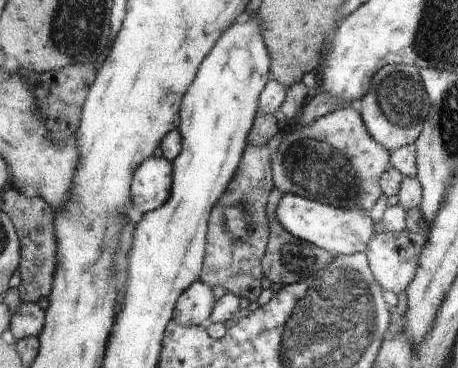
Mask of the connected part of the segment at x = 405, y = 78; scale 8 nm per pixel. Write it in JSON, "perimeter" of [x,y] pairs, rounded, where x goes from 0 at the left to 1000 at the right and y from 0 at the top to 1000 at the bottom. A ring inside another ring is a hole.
{"perimeter":[[[845,174],[819,196],[799,255],[777,280],[806,367],[847,413],[906,391],[939,302],[939,274],[913,185]]]}

